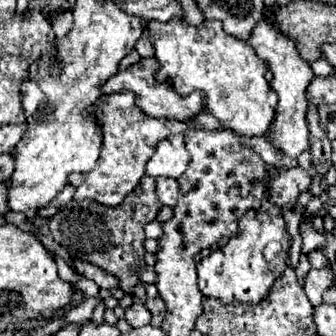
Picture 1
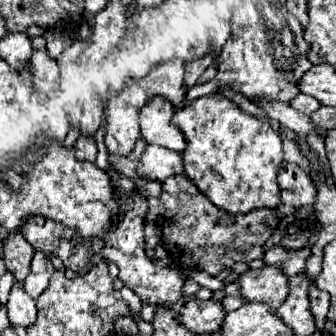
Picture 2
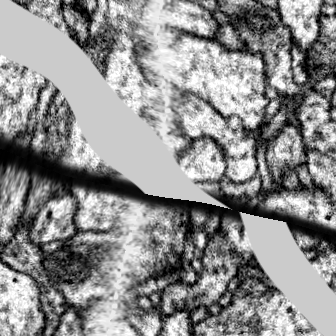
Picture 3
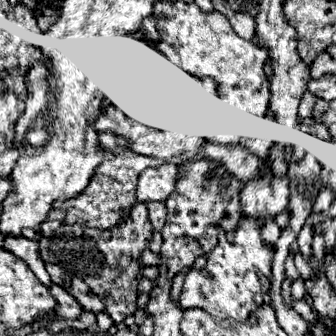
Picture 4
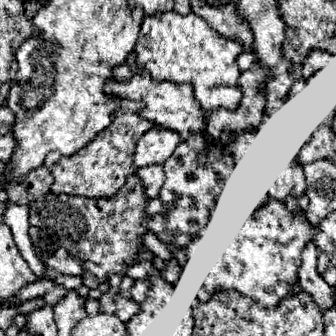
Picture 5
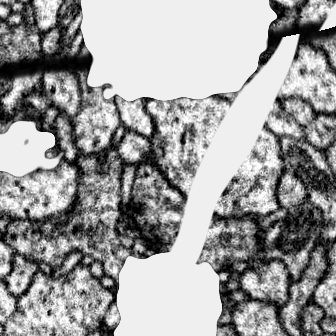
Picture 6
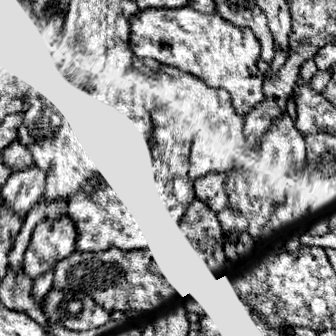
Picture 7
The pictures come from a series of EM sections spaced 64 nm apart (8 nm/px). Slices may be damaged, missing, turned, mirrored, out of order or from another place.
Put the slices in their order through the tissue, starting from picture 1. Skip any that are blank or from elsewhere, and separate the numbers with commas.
1, 4, 5, 7, 3, 2, 6

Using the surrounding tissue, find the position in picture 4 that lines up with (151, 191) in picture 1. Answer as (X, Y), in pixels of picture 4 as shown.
(139, 213)

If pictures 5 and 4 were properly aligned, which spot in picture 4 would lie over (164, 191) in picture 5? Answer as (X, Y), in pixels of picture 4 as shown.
(170, 224)

